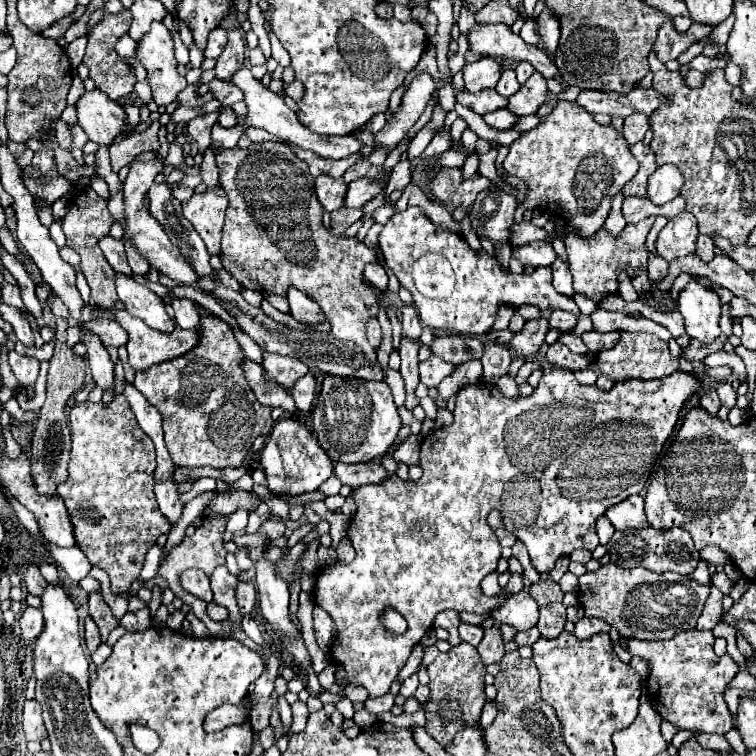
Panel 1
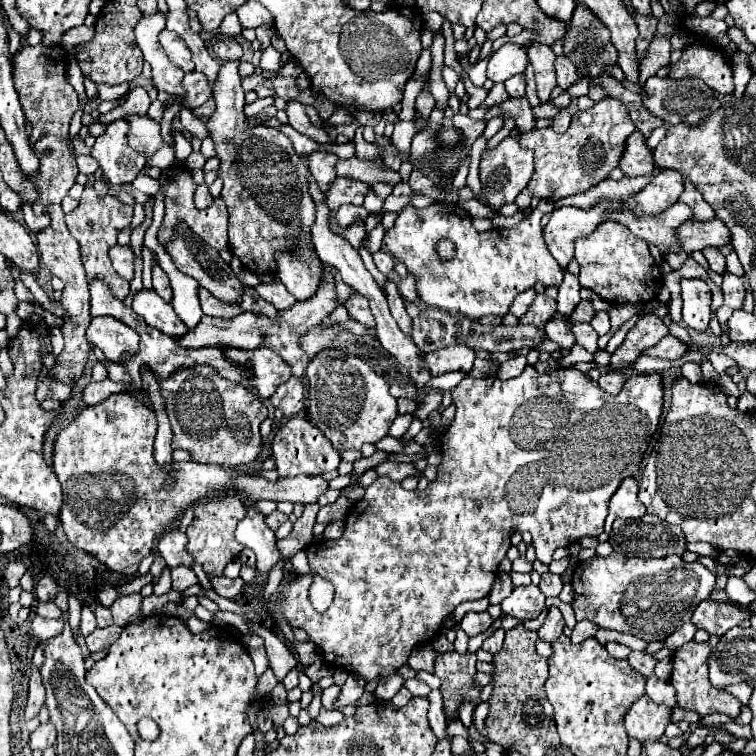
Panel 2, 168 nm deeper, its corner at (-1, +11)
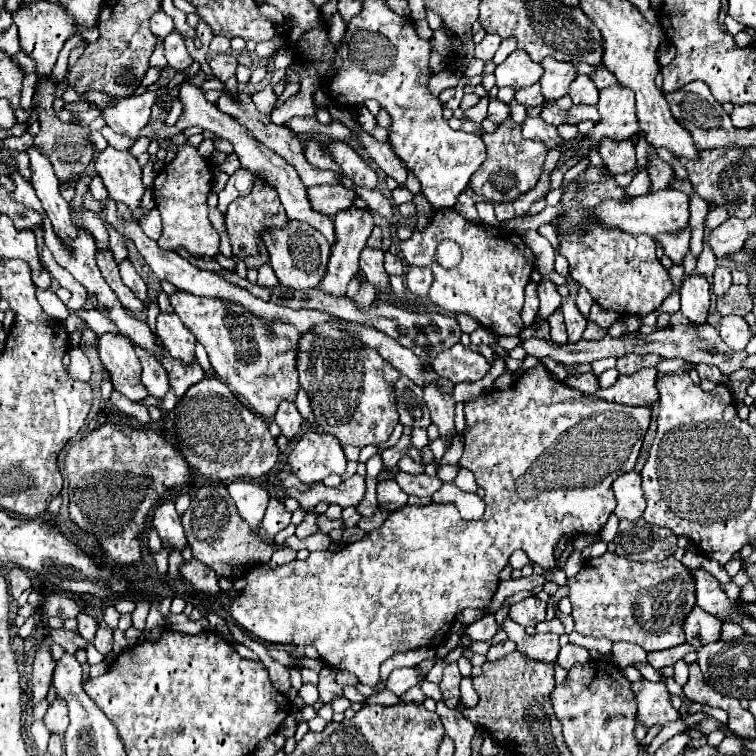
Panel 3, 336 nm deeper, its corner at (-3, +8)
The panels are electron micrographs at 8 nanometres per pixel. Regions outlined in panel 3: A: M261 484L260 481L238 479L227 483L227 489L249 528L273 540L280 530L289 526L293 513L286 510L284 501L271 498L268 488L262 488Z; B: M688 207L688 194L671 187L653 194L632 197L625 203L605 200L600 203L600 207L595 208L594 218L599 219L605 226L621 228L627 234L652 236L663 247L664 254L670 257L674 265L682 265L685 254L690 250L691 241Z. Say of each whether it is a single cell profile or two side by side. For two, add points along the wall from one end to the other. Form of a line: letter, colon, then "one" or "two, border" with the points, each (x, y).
A: two, border (270, 497), (260, 522), (261, 531)
B: two, border (688, 227), (675, 233), (665, 233), (654, 237)

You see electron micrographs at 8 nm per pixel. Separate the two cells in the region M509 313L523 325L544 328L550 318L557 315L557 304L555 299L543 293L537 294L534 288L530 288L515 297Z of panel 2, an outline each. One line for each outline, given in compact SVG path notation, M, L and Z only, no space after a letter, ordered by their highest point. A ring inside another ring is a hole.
M530 288L527 291L520 293L515 297L509 313L512 313L512 315L515 315L515 317L520 319L520 317L523 317L525 313L528 312L528 308L534 301L535 297L537 297L537 293L535 292L534 288Z
M541 293L537 294L537 297L534 298L528 308L528 312L523 317L520 317L518 321L523 325L534 325L544 328L550 318L554 318L555 315L557 315L555 299Z

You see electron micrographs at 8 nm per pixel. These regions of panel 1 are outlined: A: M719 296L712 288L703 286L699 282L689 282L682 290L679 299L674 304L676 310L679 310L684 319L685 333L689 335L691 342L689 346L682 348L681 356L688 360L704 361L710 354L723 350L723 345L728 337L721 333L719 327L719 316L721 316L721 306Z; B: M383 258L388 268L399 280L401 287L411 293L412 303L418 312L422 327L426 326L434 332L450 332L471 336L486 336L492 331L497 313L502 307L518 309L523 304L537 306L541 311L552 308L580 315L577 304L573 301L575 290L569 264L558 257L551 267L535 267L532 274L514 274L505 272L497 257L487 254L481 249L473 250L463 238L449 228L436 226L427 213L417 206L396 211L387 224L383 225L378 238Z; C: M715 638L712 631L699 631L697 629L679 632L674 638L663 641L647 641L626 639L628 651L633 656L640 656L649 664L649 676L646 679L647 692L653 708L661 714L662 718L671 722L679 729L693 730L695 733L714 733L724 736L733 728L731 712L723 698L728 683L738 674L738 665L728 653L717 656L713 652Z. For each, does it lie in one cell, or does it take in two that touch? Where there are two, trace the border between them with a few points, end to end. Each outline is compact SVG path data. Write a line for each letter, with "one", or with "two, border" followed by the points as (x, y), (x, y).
A: two, border (721, 334), (719, 333), (708, 343), (692, 339)
B: two, border (550, 267), (552, 286), (563, 295), (572, 299)
C: one

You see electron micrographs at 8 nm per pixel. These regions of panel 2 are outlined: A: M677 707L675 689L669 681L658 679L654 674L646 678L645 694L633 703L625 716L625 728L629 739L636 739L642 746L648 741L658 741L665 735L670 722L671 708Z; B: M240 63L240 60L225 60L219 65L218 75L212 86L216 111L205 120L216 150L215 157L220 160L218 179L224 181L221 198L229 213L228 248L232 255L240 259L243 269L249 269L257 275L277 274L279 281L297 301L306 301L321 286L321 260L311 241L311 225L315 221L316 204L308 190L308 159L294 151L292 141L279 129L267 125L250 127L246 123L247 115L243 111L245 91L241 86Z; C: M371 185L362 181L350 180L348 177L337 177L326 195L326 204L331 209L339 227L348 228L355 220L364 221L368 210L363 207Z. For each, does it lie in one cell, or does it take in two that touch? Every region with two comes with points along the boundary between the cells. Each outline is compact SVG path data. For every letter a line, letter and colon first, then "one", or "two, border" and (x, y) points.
A: two, border (644, 694), (653, 702), (666, 704), (671, 707)
B: two, border (312, 249), (309, 246), (303, 245), (291, 251), (278, 252), (275, 255), (277, 273)
C: two, border (362, 206), (360, 204), (344, 203), (332, 212)

